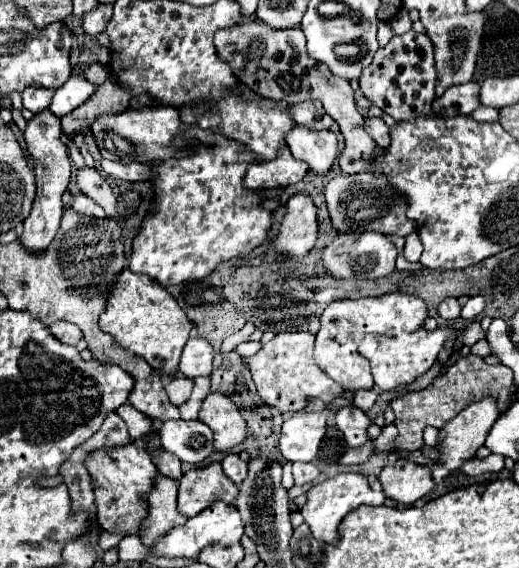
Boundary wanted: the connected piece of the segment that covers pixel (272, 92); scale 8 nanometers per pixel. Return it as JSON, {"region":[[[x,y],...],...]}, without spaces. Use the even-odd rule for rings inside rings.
{"region":[[[243,21],[231,29],[217,31],[215,47],[221,59],[233,65],[233,73],[251,91],[263,97],[281,99],[289,105],[307,99],[319,99],[325,111],[339,123],[339,129],[345,137],[345,149],[341,151],[339,157],[341,169],[353,175],[353,173],[363,173],[371,167],[371,163],[375,161],[377,143],[365,133],[365,117],[355,107],[353,89],[349,81],[333,75],[329,67],[317,63],[307,55],[305,35],[299,27],[271,29],[261,21]]]}

